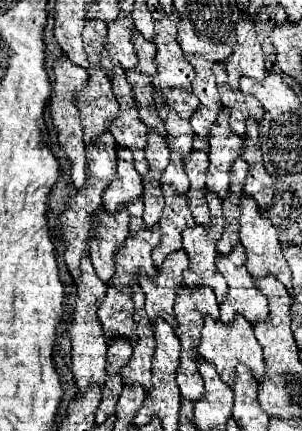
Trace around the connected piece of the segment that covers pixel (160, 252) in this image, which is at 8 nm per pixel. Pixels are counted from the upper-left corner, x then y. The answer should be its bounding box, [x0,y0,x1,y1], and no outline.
[155,185,195,267]

